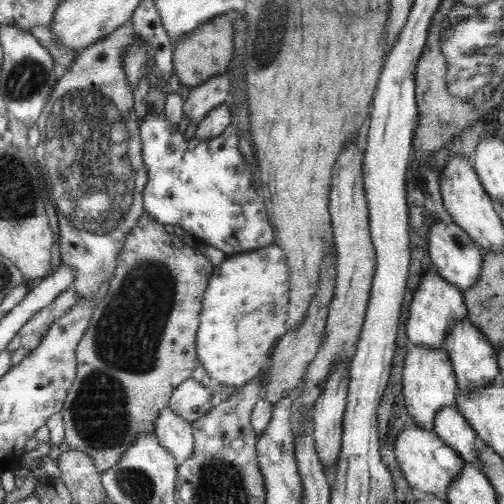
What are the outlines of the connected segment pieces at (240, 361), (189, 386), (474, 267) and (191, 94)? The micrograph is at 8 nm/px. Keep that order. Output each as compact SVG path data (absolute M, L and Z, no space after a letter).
M269 243L267 247L261 247L252 251L239 253L236 255L228 255L221 261L217 268L217 272L213 272L213 276L208 279L209 288L205 287L205 294L203 298L203 304L205 308L201 308L201 332L197 332L197 356L199 357L200 367L205 369L205 373L209 379L215 379L218 383L223 383L229 387L243 387L249 381L256 379L261 374L261 370L267 366L270 359L269 350L272 350L271 346L277 342L277 338L285 332L283 328L283 312L281 312L281 306L283 306L283 296L287 294L289 290L289 283L291 278L287 278L287 267L285 266L285 256L283 251L277 248L274 243Z
M189 378L172 393L168 408L179 418L192 423L212 408L211 398L211 392L205 386Z
M437 221L429 227L427 233L428 254L432 271L444 277L449 284L454 284L461 292L469 290L477 282L481 268L481 254L477 246L471 242L472 237L453 222Z
M227 73L211 76L203 84L184 90L183 116L189 122L198 123L211 108L225 103L229 92L230 82Z

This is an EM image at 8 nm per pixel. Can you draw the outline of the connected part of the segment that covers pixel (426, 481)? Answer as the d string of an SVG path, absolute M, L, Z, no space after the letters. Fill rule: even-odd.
M415 425L399 432L393 452L405 480L417 495L427 493L447 502L449 486L465 463L454 449L445 445L432 431L426 432Z

